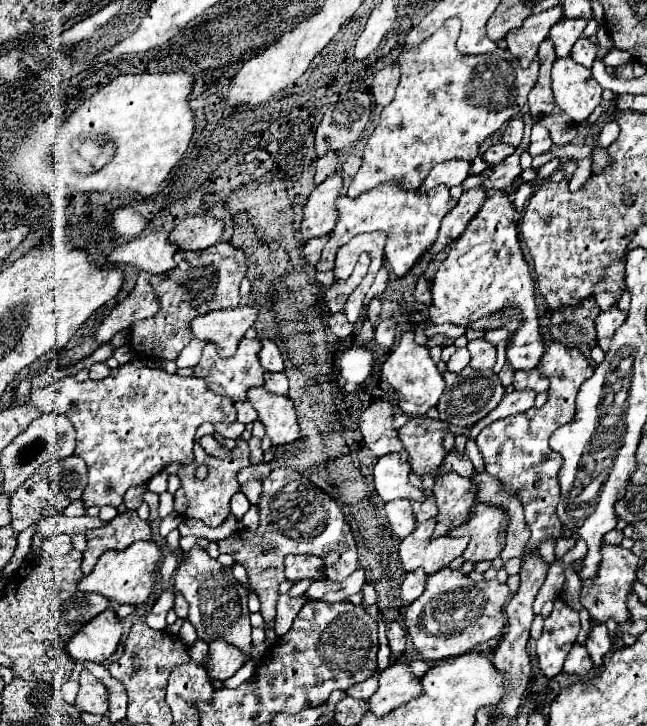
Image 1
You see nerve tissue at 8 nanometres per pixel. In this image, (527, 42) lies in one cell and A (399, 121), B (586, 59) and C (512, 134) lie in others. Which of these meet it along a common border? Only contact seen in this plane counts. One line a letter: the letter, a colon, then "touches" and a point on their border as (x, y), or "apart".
A: touches (518, 60)
B: apart
C: apart

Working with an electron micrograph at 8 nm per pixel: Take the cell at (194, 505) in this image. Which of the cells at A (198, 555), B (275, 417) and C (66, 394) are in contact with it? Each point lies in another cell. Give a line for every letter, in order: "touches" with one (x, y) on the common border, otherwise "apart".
A: apart
B: apart
C: touches (193, 456)

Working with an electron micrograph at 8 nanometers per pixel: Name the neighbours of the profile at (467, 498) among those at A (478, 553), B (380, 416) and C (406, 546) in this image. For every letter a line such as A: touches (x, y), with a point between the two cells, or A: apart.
A: touches (465, 521)
B: apart
C: touches (435, 527)

